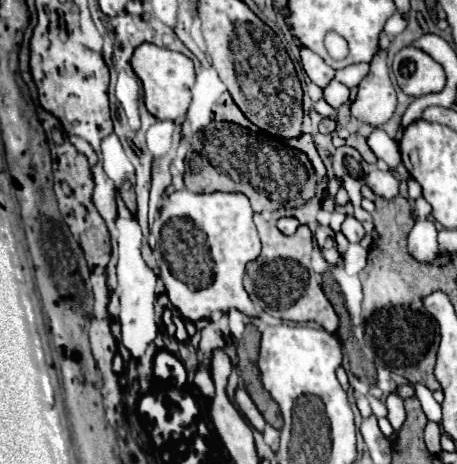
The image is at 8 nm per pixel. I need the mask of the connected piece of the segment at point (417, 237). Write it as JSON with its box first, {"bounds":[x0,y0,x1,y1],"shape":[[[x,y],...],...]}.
{"bounds":[408,219,438,263],"shape":[[[430,219],[416,221],[412,231],[408,233],[408,251],[414,259],[422,263],[430,263],[438,257],[438,243],[436,243],[436,227]]]}

